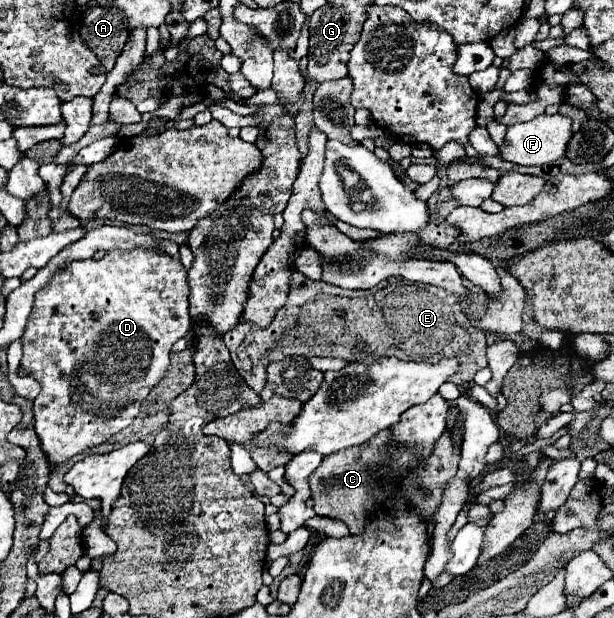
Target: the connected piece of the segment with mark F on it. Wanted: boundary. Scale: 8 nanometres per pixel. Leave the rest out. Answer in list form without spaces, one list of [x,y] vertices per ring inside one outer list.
[[[560,113],[556,115],[538,115],[532,121],[522,121],[512,127],[508,127],[506,137],[504,137],[504,147],[500,149],[500,157],[504,161],[512,161],[518,165],[546,165],[552,161],[558,161],[564,157],[568,149],[568,141],[572,137],[572,119],[564,117]]]

